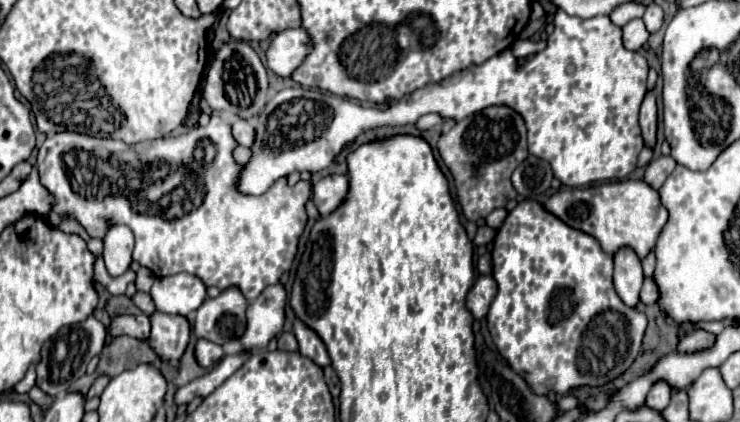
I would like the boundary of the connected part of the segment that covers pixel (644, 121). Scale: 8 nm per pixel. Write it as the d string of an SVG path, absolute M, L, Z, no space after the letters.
M652 92L646 94L642 108L640 108L640 130L644 138L644 146L656 146L656 128L658 128L658 114L656 114L656 98Z

